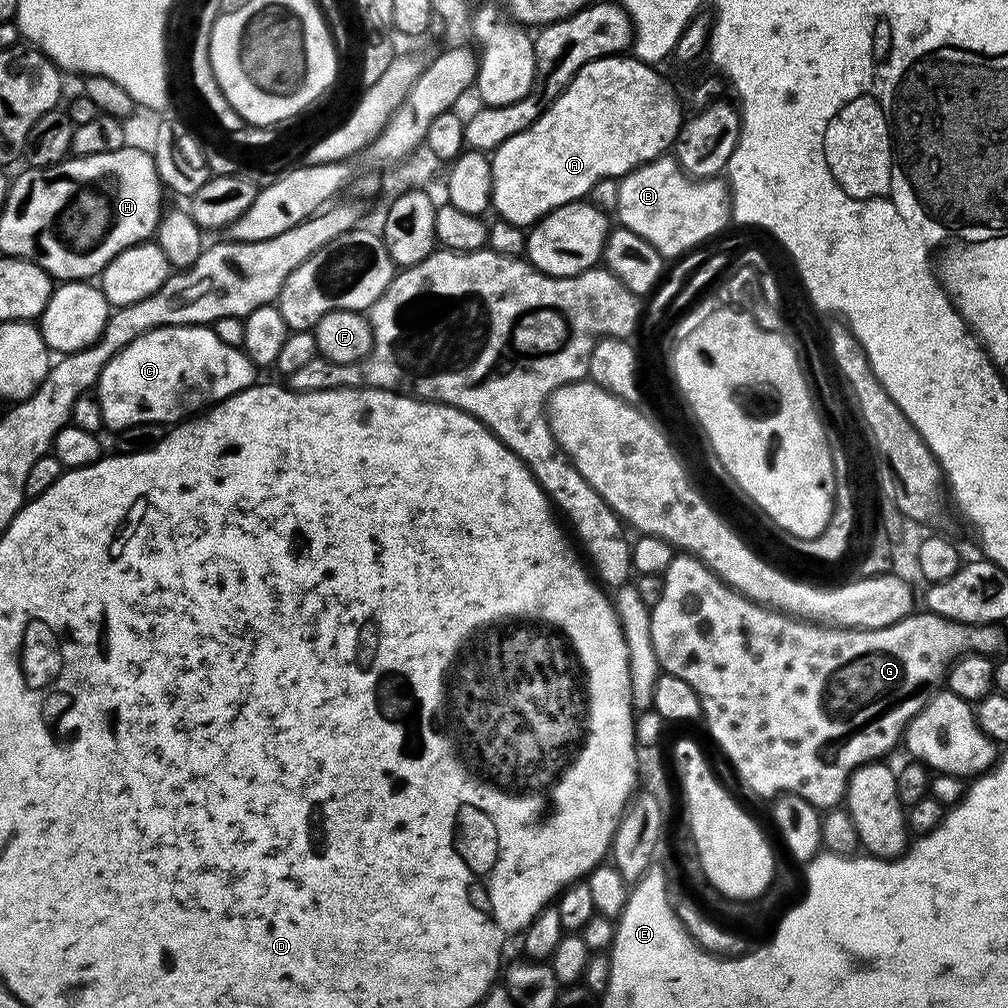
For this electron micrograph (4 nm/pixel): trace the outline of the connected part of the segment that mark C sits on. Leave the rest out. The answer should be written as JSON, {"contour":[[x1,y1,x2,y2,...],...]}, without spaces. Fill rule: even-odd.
{"contour":[[187,324,181,328,156,328,126,345,102,370,98,399,104,428,132,428,135,424,175,425,213,402,229,400,234,393,253,387,258,380,256,371,257,365,246,351,226,346,211,327]]}

